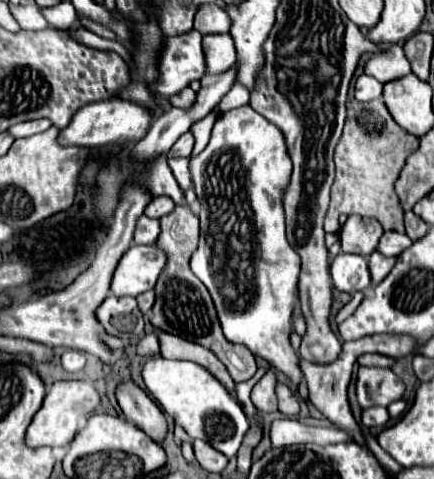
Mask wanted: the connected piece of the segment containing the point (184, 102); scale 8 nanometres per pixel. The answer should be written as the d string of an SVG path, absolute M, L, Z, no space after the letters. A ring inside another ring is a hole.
M185 87L181 93L173 95L169 101L173 107L189 107L195 101L195 91L191 87Z

